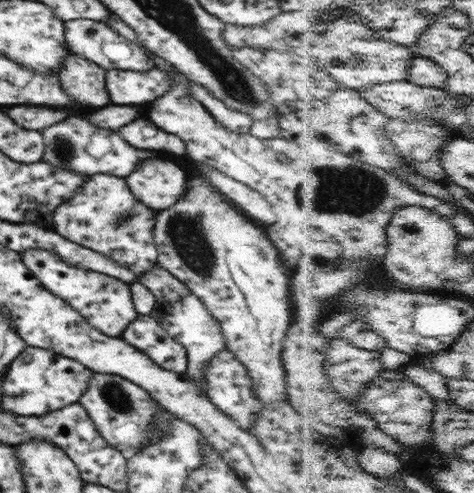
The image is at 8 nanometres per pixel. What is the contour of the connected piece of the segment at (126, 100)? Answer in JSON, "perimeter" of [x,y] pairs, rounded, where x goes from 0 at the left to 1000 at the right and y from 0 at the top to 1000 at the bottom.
{"perimeter":[[[344,138],[319,144],[226,144],[226,189],[247,213],[297,213],[344,197],[369,164]]]}

